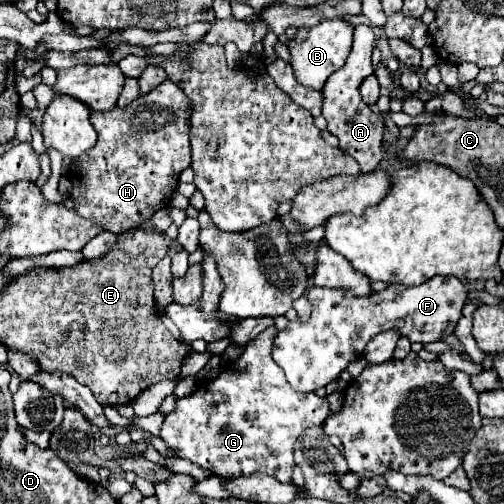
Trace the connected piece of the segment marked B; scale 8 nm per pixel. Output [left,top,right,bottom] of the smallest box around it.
[287,20,353,90]

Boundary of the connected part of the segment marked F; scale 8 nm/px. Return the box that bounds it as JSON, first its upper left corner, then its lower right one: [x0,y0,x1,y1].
[273,276,467,392]

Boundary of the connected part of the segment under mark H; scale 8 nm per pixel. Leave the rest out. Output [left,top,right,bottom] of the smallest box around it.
[67,80,191,234]

